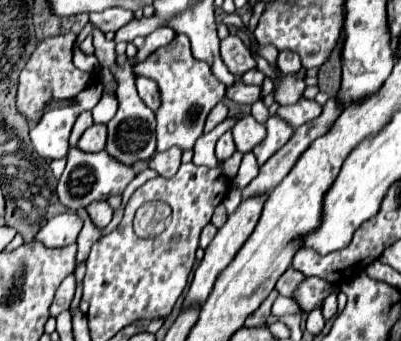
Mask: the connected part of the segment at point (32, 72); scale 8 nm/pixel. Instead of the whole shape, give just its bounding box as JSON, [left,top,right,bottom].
[17,34,95,122]

